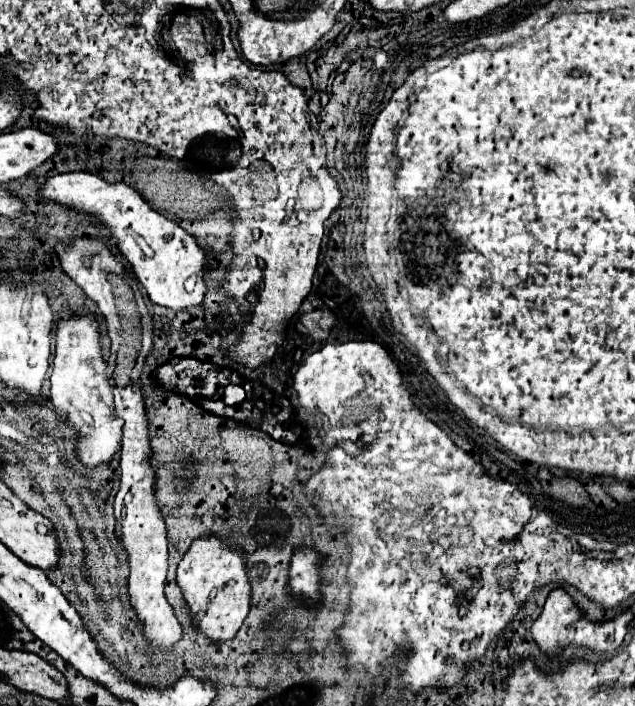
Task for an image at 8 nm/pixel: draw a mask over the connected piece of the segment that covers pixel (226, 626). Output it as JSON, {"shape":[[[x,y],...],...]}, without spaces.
{"shape":[[[218,537],[196,539],[178,565],[178,585],[202,635],[218,645],[236,637],[250,611],[250,583],[240,549],[224,545]]]}

